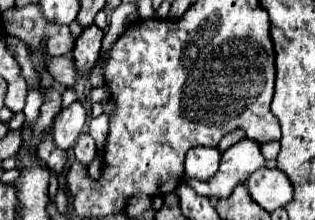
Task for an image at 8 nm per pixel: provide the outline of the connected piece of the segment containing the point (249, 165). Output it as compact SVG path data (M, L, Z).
M248 138L230 146L222 152L218 172L206 182L196 178L184 178L184 182L194 188L196 194L206 198L226 198L234 186L244 184L258 168L264 166L264 156L260 152L260 144L250 142Z

